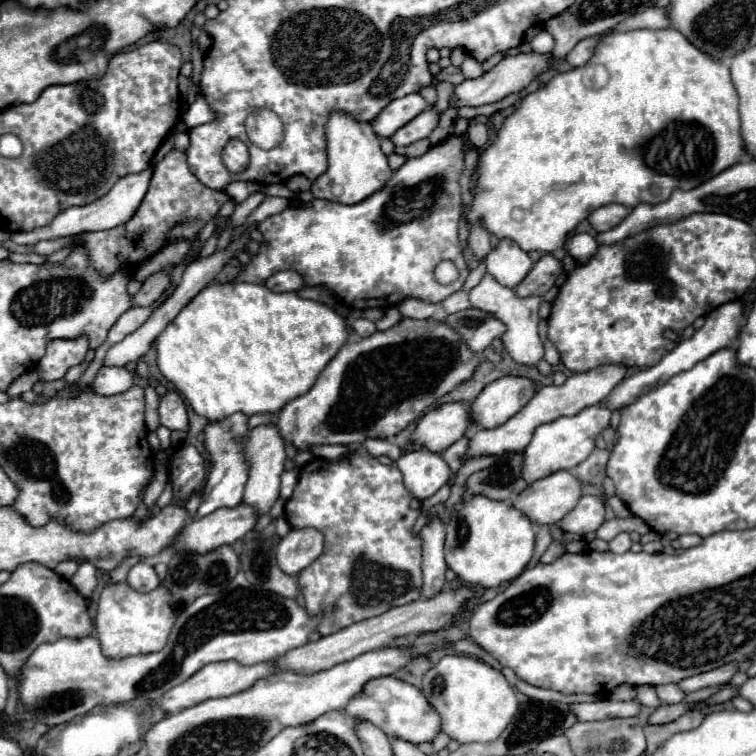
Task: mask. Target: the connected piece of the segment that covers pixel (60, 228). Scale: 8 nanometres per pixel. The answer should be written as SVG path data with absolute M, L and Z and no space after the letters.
M146 168L138 174L128 174L124 178L120 178L114 188L98 198L96 202L92 204L86 204L86 206L80 206L80 208L68 208L64 212L60 212L54 222L46 228L36 228L32 232L14 232L12 234L12 240L14 242L20 242L20 244L36 244L38 240L54 240L54 238L64 238L64 236L74 236L74 234L80 234L80 232L86 232L86 230L108 230L108 228L116 228L120 224L124 224L128 218L132 218L132 214L136 212L136 208L140 206L146 190L148 190L148 184L150 184L150 178L152 178L152 168Z

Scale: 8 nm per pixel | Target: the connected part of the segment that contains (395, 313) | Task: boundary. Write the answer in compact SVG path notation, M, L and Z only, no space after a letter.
M392 307L384 313L384 316L376 322L377 330L384 331L396 325L402 320L402 315L396 307Z

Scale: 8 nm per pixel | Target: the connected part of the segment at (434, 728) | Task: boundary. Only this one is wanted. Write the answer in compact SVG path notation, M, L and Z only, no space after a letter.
M394 676L370 680L364 690L348 702L346 712L352 718L368 718L372 724L380 726L390 738L404 738L412 744L432 742L440 734L440 714L436 712L436 708L426 700L420 688Z

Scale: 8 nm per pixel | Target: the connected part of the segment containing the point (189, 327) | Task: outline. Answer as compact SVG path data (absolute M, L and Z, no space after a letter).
M214 282L210 286L206 286L204 290L200 290L182 310L180 314L164 328L164 332L154 340L156 346L156 364L162 372L162 376L172 382L176 386L176 390L180 394L184 394L184 398L188 400L188 404L194 408L196 414L208 418L208 420L220 420L226 418L228 414L234 412L244 412L246 416L258 414L258 412L278 412L286 402L306 394L312 384L316 382L318 374L324 370L324 366L336 356L336 352L340 350L340 346L344 346L348 340L348 330L346 330L346 320L342 316L338 316L332 308L328 308L326 304L308 300L308 298L300 298L296 292L272 292L270 288L266 288L264 284L252 284L252 282Z

